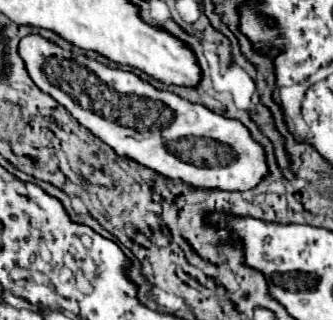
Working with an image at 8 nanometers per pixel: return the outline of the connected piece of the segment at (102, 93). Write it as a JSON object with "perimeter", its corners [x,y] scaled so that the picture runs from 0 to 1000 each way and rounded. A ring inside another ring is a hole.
{"perimeter":[[[114,103],[66,116],[54,134],[54,166],[102,266],[126,291],[168,309],[246,397],[258,397],[276,422],[330,453],[360,491],[384,491],[414,516],[432,516],[505,559],[541,559],[595,591],[739,597],[769,584],[781,559],[805,541],[787,459],[751,428],[745,403],[709,372],[667,366],[619,341],[613,328],[589,328],[535,303],[529,291],[480,284],[444,253],[426,253],[396,222],[336,216],[258,172],[222,172],[216,159],[174,147],[168,134],[132,122]]]}

